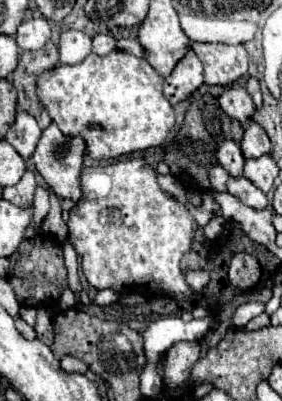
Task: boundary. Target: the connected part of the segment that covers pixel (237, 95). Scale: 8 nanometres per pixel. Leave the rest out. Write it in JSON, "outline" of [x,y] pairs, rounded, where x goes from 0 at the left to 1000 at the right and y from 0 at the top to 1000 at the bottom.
{"outline":[[[826,214],[798,234],[784,234],[777,239],[777,259],[784,259],[791,279],[819,299],[840,299],[855,309],[869,309],[876,299],[890,299],[897,279],[904,279],[904,259],[897,259],[890,239],[855,214]]]}

